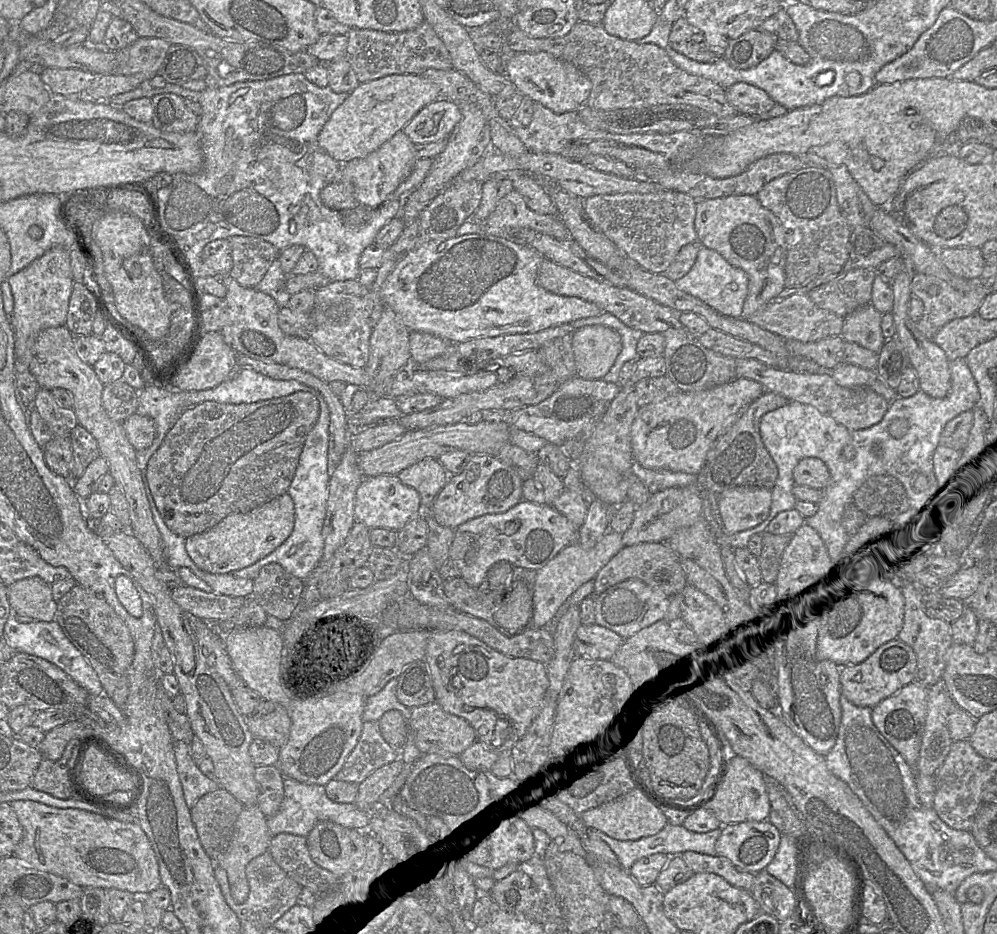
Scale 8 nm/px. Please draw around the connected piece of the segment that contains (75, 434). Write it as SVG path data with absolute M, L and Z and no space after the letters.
M79 424L73 429L70 438L72 447L71 476L72 480L76 480L101 453L93 435Z

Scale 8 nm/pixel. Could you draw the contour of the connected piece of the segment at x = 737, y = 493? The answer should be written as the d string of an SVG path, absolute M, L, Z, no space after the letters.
M738 486L725 490L718 497L718 515L723 532L735 534L754 528L768 516L771 489Z

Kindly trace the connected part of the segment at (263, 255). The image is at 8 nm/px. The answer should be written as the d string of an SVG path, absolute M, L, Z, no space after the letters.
M232 236L228 239L232 269L229 277L243 287L255 287L264 277L279 251L269 242L249 236Z

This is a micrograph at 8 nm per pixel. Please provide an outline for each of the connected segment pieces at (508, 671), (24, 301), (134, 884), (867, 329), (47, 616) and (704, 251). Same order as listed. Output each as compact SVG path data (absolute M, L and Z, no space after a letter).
M429 630L424 661L429 667L436 702L446 713L468 722L475 731L476 741L498 755L508 753L524 736L540 711L549 687L546 665L508 657L460 630Z
M55 246L35 259L30 265L7 278L14 298L14 310L10 322L15 333L15 369L29 370L38 334L51 327L66 323L69 299L74 284L70 253L62 246Z
M32 800L13 801L10 804L22 827L22 838L16 847L14 856L18 858L25 865L40 871L48 872L48 873L60 876L62 878L65 878L70 882L82 887L83 889L102 888L104 890L107 890L107 889L114 888L114 889L119 889L123 891L128 891L134 894L136 897L145 897L149 893L163 886L161 875L160 875L159 864L158 864L156 855L154 853L154 850L152 849L152 846L145 832L140 827L139 823L122 822L115 819L111 819L109 817L105 817L100 814L88 812L86 810L72 809L72 808L66 808L66 809L55 808L55 807L48 806L46 804L32 801Z
M868 303L844 317L840 337L878 353L885 343L881 331L882 314Z
M39 577L18 580L7 587L11 609L18 615L36 621L55 619L57 602L52 597L51 585Z
M701 245L691 269L674 282L679 290L698 298L718 313L741 318L748 293L748 277L742 269L730 265L718 252Z

